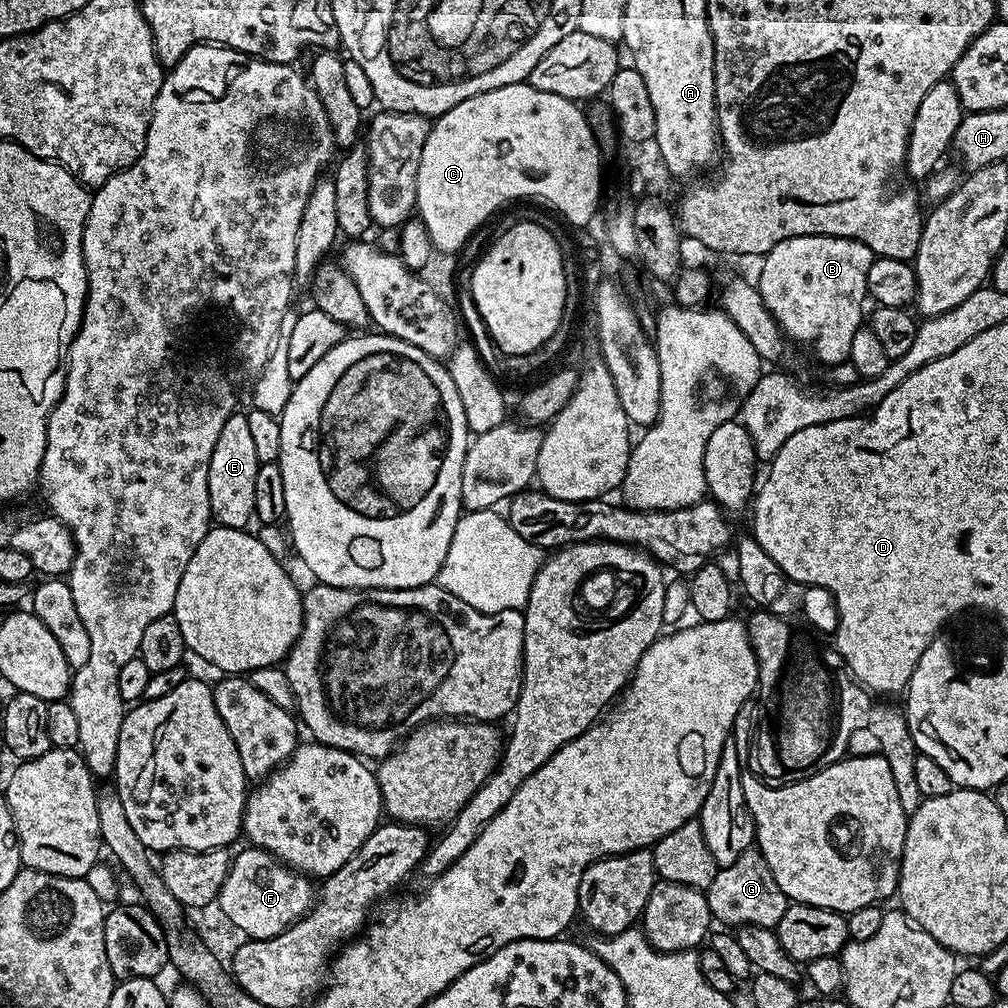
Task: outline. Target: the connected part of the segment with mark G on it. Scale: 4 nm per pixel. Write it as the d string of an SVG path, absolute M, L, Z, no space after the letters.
M750 847L730 866L717 867L714 882L706 890L713 921L722 923L724 926L766 926L775 929L778 922L782 922L782 914L786 914L789 906L789 898L782 894L782 886L774 882L774 874L770 874L770 866L766 866L766 858L755 847Z

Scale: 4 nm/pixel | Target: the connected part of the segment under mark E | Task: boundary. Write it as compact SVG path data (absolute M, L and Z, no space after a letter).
M243 411L233 412L230 418L226 418L226 426L218 433L218 442L214 445L214 454L210 454L210 510L212 519L222 528L243 528L249 527L248 523L253 523L256 511L254 510L254 485L258 479L260 469L260 459L256 453L254 442L250 435L250 422Z

